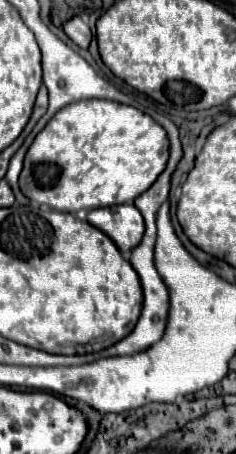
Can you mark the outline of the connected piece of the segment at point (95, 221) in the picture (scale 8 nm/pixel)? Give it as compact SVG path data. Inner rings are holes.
M116 205L92 209L88 223L104 231L122 253L134 249L144 235L144 219L134 205Z

